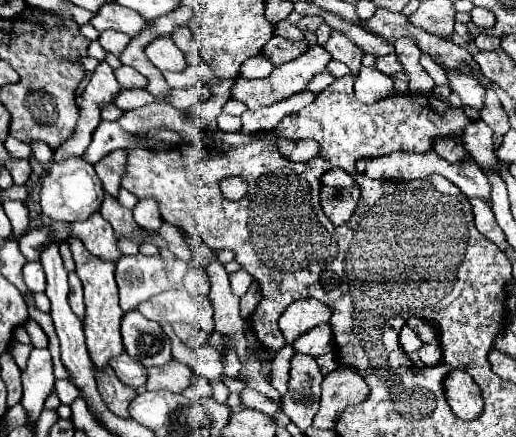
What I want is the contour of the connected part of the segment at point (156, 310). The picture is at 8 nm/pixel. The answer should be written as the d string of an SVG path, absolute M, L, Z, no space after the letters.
M169 290L135 308L153 322L189 322L197 324L209 336L213 334L213 308L203 308L203 300L195 300L185 290Z

